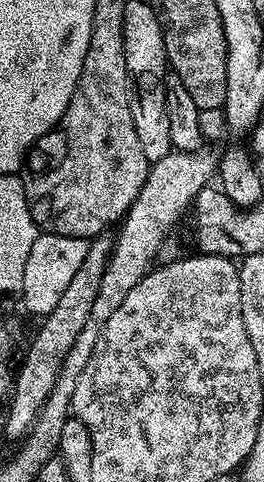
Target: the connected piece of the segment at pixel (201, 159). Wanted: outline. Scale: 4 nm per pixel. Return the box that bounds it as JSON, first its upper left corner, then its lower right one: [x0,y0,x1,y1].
[86,145,223,331]

